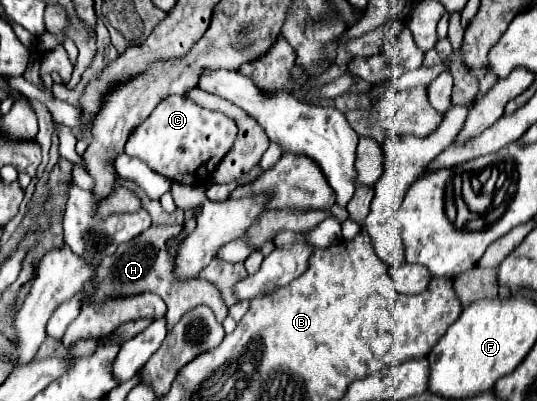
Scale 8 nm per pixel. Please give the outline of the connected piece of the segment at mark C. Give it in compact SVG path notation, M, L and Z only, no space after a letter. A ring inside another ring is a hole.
M188 97L164 99L146 121L142 121L130 135L124 145L124 153L138 157L152 171L164 175L170 181L198 185L206 183L212 177L212 171L232 149L238 127L220 111L210 111L198 107Z

